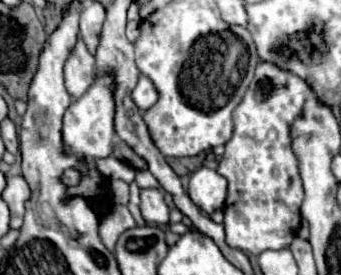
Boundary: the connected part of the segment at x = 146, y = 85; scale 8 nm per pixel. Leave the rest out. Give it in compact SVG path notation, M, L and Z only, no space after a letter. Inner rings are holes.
M140 75L138 85L136 85L134 91L132 91L132 99L134 99L134 103L136 103L142 111L146 111L146 109L150 109L150 107L158 101L158 91L156 91L154 83L152 83L148 77Z

